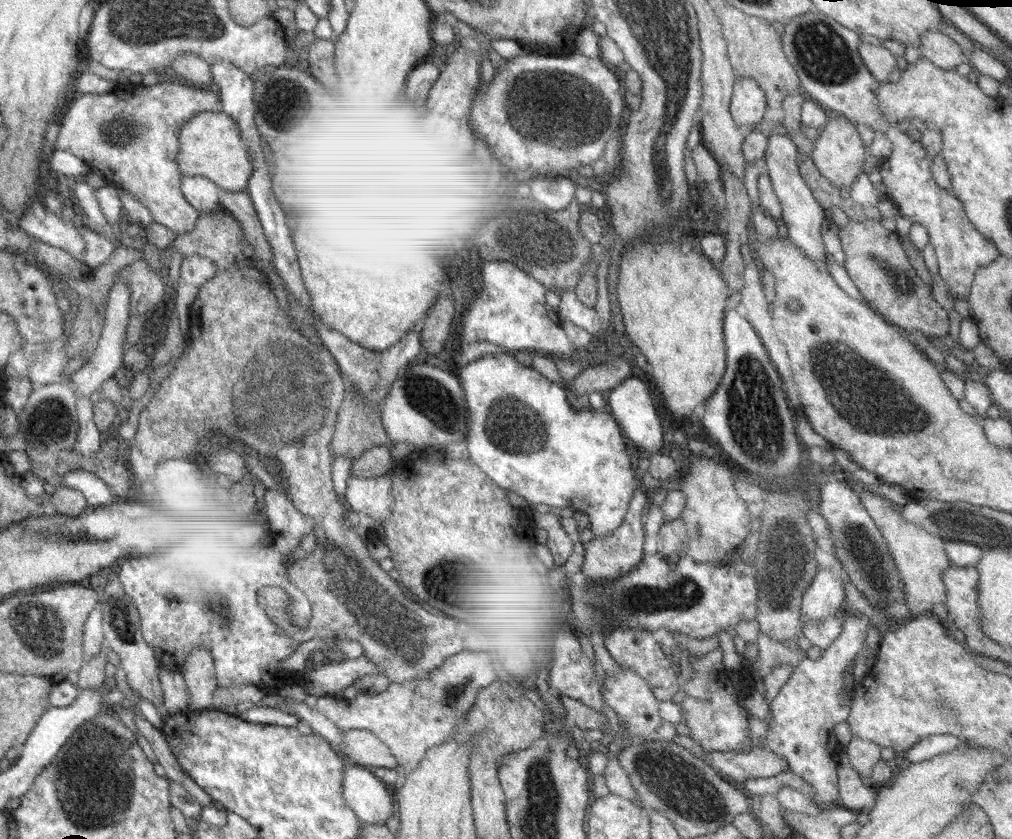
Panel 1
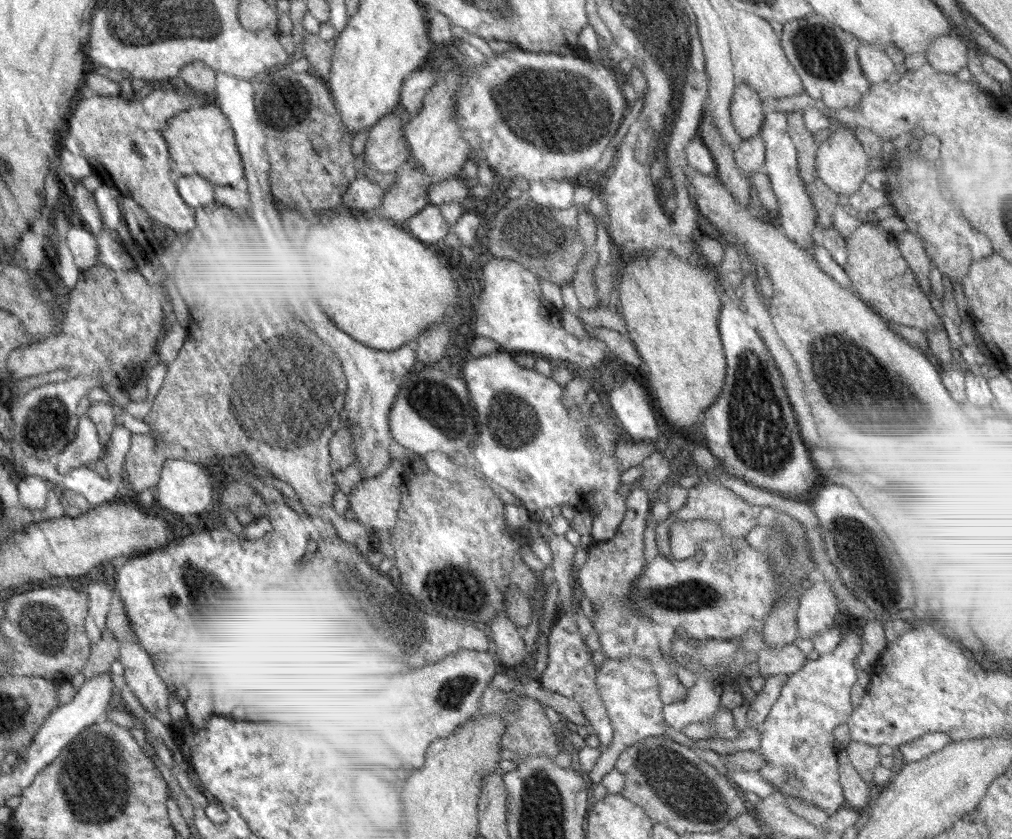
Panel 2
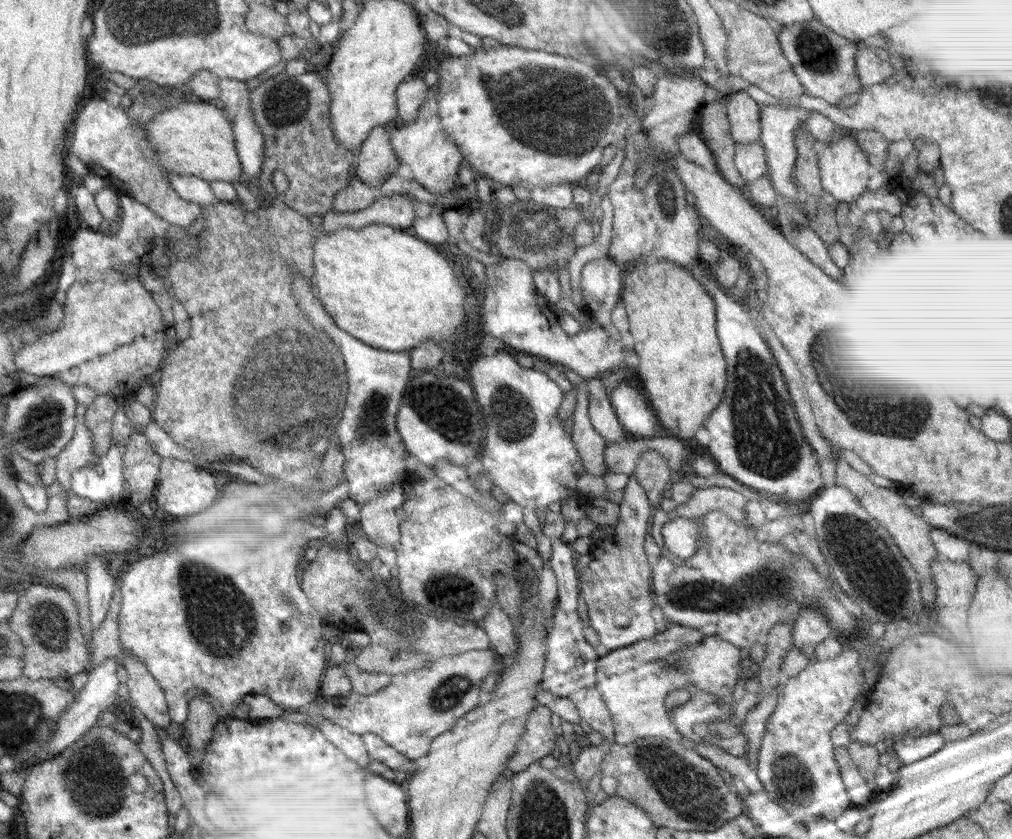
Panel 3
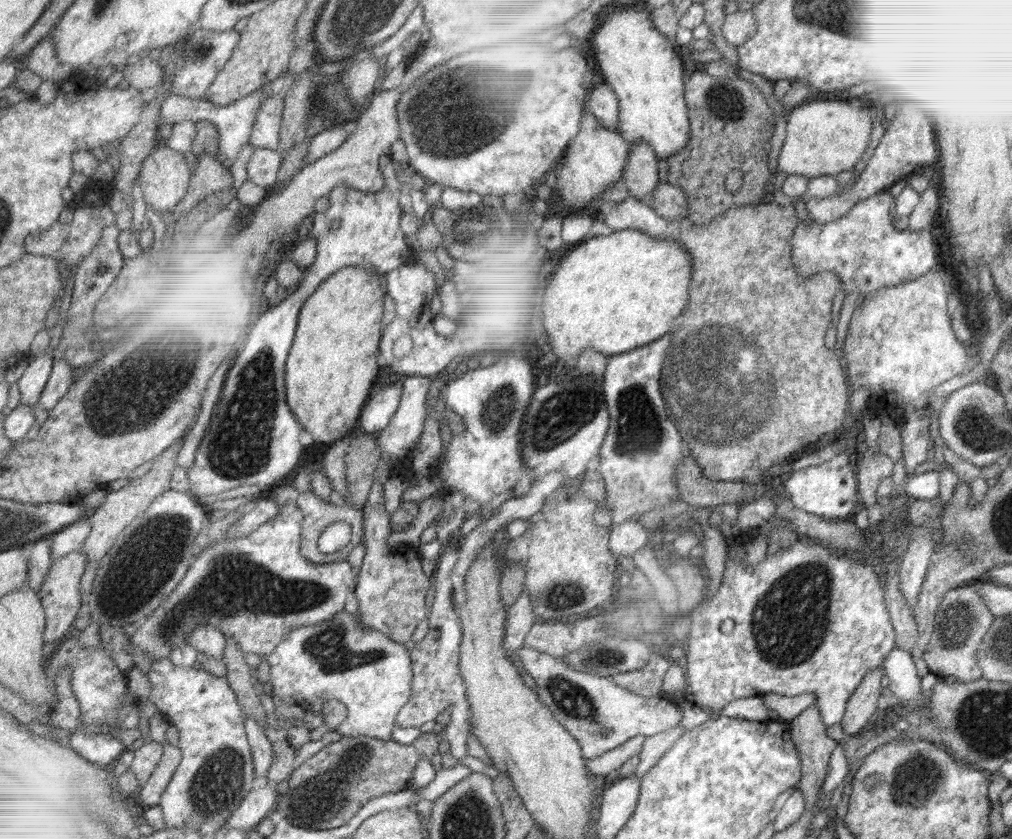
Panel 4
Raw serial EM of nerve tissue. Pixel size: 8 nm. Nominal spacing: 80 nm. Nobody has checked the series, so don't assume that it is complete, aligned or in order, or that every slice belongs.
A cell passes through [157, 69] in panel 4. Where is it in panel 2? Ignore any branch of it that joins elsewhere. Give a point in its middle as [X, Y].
[876, 66]

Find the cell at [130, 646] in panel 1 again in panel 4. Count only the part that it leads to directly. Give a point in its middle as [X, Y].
[864, 699]

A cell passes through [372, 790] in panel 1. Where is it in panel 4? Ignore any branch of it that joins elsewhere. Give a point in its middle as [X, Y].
[617, 803]

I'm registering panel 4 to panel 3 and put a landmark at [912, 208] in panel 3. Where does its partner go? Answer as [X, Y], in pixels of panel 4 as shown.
[99, 208]

